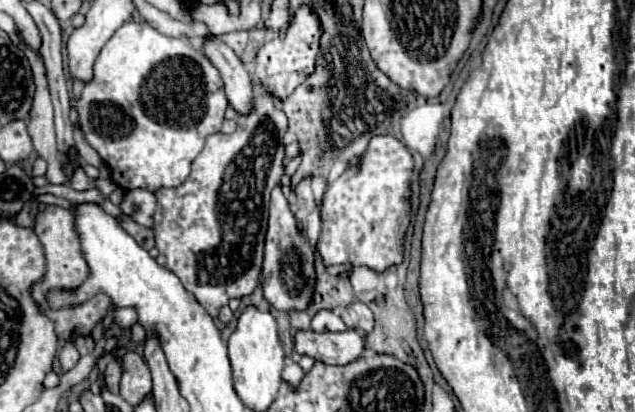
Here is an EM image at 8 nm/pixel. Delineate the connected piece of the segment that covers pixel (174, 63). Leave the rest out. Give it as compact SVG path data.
M128 21L102 47L94 75L86 83L80 99L74 101L80 129L112 171L112 181L122 189L158 191L162 187L178 187L190 175L194 157L202 151L208 135L220 133L228 99L218 69L180 37L168 37L148 23Z

